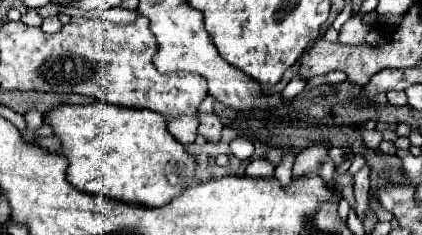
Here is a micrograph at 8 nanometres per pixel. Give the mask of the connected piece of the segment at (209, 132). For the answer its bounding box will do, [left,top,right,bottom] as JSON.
[199,112,223,142]

